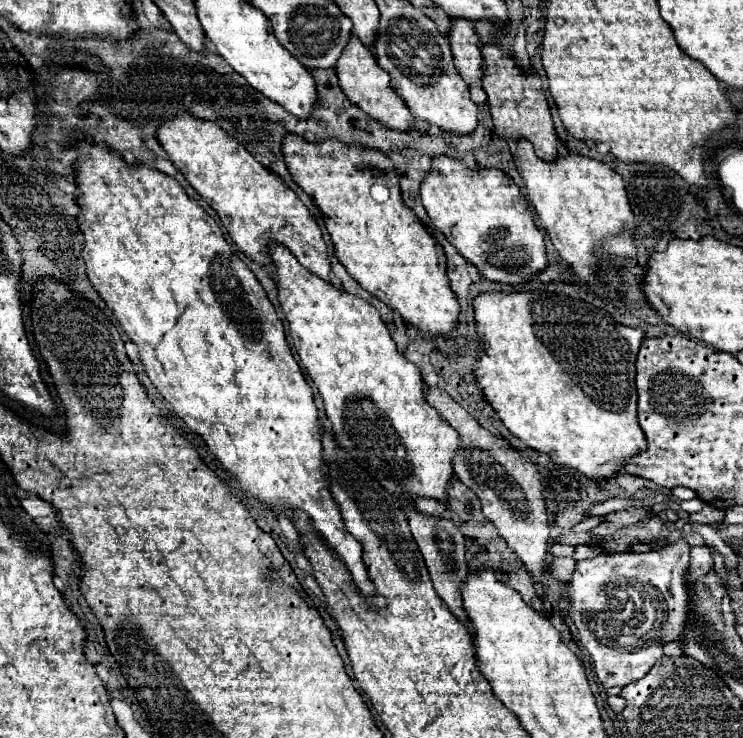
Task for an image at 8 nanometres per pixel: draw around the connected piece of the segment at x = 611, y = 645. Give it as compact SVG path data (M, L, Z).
M684 524L676 542L646 554L600 554L590 560L578 560L568 588L568 616L578 628L582 646L594 660L594 670L604 688L628 686L642 678L664 656L663 645L678 640L686 626L686 568L690 562L690 544L686 536L692 526Z

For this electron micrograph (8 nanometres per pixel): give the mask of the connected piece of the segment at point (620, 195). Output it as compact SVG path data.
M528 140L514 144L516 168L524 180L528 198L548 232L554 248L572 266L574 274L600 284L596 276L594 252L610 252L618 256L636 256L634 244L634 214L620 174L610 166L566 150L554 162L544 162L534 154Z

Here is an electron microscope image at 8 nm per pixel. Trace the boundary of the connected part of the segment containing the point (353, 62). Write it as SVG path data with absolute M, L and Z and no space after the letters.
M352 34L350 42L346 44L340 60L336 62L336 76L338 84L344 90L344 94L366 114L382 122L386 128L394 130L412 130L412 112L406 108L406 104L396 96L396 92L390 86L390 76L378 66L374 54L360 44L360 40Z

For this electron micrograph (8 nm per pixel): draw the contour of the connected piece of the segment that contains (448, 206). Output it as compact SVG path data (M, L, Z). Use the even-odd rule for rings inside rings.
M438 156L420 184L420 200L432 224L484 278L518 286L546 268L546 250L528 202L512 182L498 168L468 168L462 160Z

